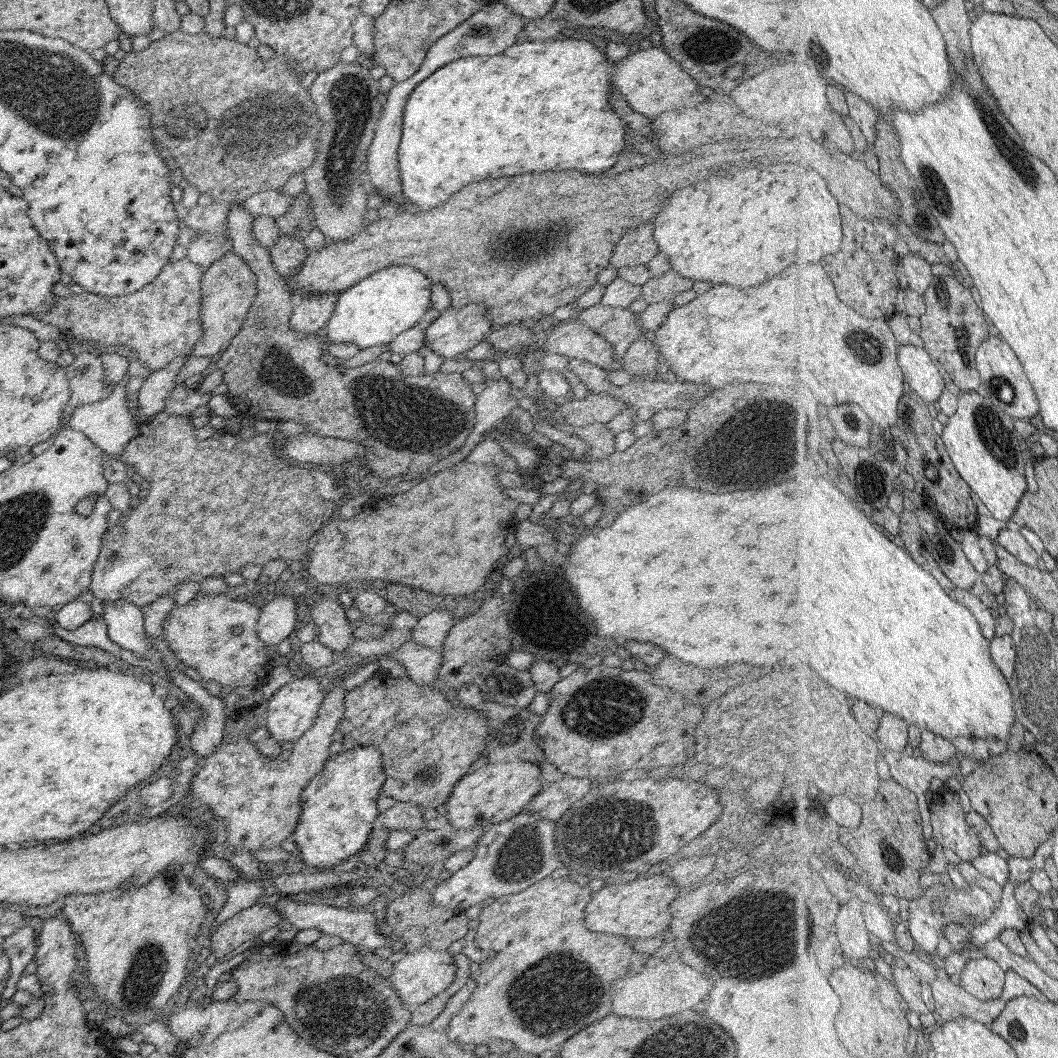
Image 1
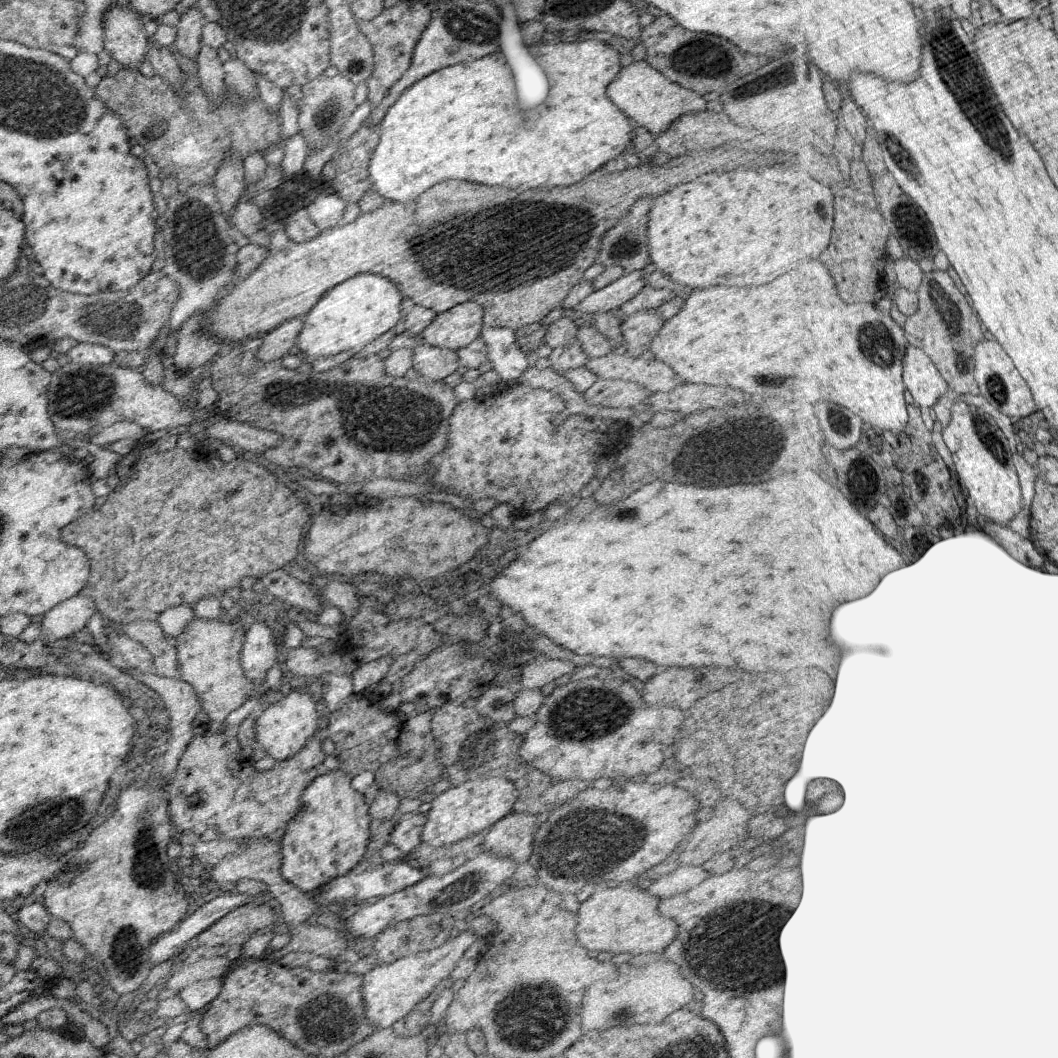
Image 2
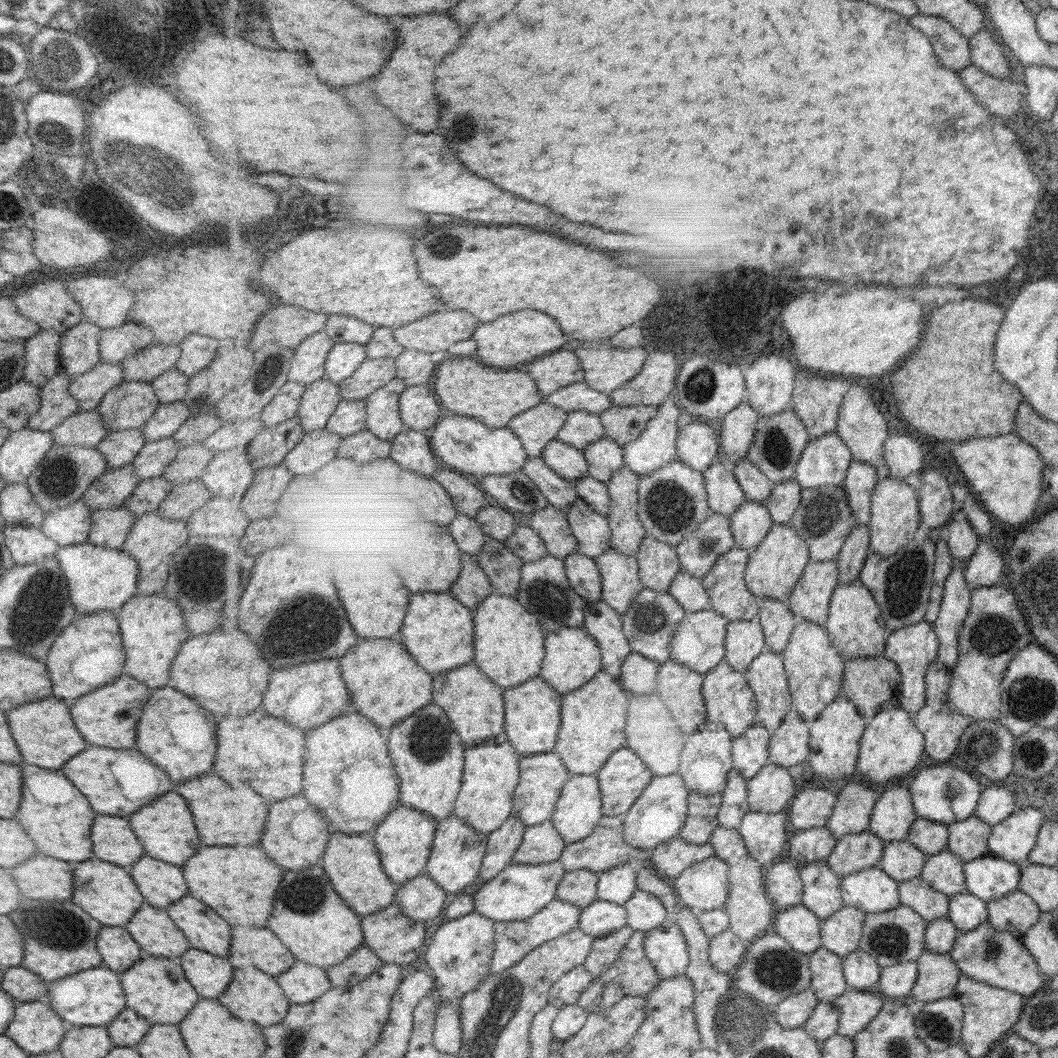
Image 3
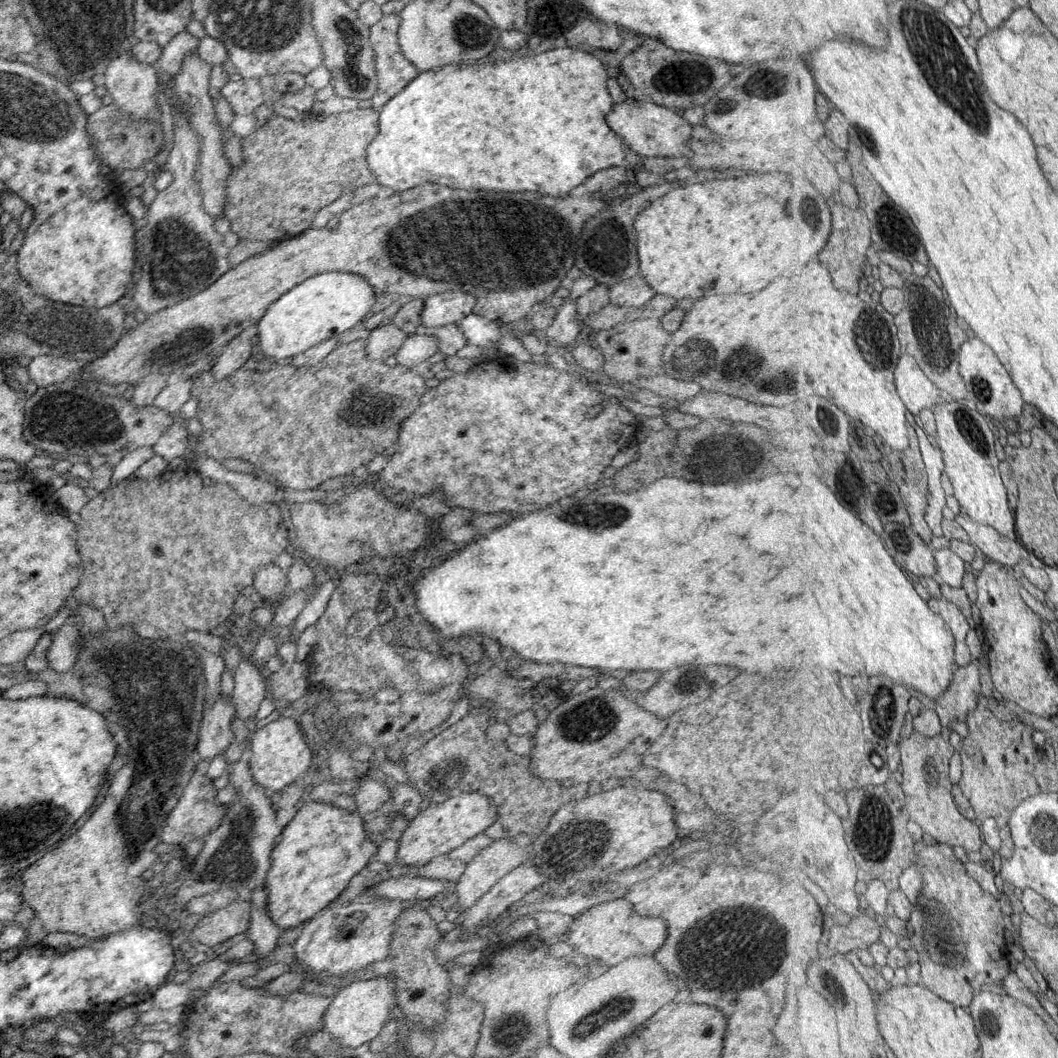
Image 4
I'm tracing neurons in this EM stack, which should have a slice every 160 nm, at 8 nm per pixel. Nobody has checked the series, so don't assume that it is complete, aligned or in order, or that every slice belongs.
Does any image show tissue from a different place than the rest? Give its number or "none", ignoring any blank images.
3

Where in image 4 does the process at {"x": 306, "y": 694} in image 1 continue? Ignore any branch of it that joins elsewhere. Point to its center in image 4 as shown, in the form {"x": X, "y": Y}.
{"x": 279, "y": 758}

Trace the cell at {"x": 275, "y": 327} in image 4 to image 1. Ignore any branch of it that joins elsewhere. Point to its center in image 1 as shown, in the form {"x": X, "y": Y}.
{"x": 370, "y": 313}

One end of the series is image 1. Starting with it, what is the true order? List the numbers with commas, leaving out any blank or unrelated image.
1, 2, 4

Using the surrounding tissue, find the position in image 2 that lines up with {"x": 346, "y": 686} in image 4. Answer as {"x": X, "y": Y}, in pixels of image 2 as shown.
{"x": 341, "y": 678}

